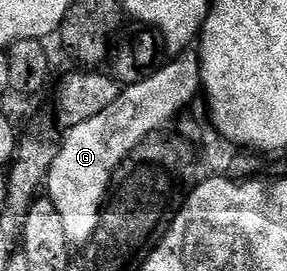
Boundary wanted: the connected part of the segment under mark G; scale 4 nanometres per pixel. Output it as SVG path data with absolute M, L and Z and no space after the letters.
M191 48L185 49L180 55L166 61L151 78L143 82L126 85L115 102L107 106L102 113L97 114L87 122L81 122L66 131L64 142L58 147L55 161L49 167L45 190L48 199L52 200L55 208L62 217L62 225L66 231L67 240L74 247L83 244L88 245L97 232L98 222L101 220L101 209L108 195L109 184L114 171L125 160L125 156L131 152L143 140L160 131L173 116L177 115L196 94L201 87L201 60L200 55Z

